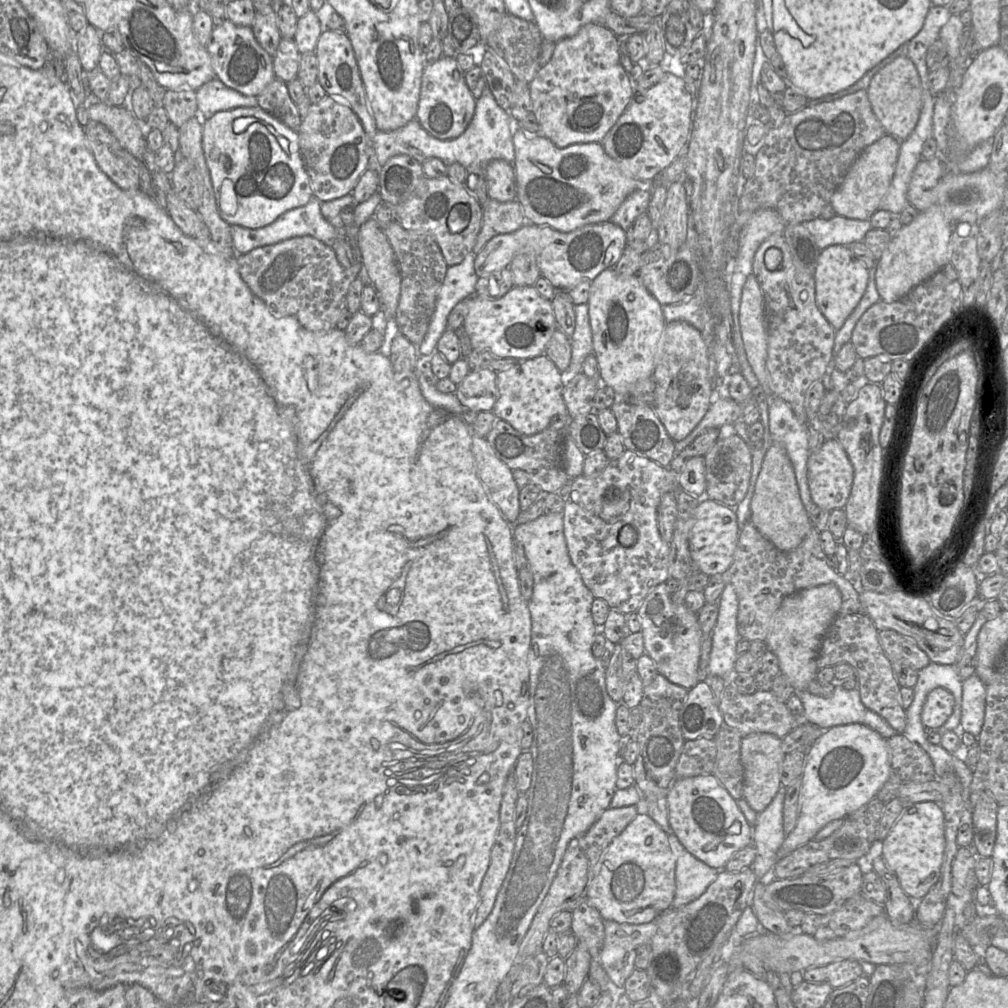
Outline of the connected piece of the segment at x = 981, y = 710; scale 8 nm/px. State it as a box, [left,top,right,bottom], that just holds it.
[960,673,986,737]

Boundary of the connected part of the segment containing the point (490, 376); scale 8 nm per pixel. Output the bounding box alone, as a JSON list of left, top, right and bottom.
[455,369,498,412]

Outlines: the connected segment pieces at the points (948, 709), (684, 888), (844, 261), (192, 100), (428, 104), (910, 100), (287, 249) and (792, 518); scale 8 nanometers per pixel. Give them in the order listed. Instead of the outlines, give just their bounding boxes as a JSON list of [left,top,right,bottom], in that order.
[[921,687,954,729],[668,832,719,908],[814,245,869,331],[163,88,198,128],[416,55,476,140],[867,55,922,141],[237,207,363,333],[750,443,812,551]]

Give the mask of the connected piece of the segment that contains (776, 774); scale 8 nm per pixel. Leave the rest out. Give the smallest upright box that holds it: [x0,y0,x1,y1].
[740,733,785,813]

